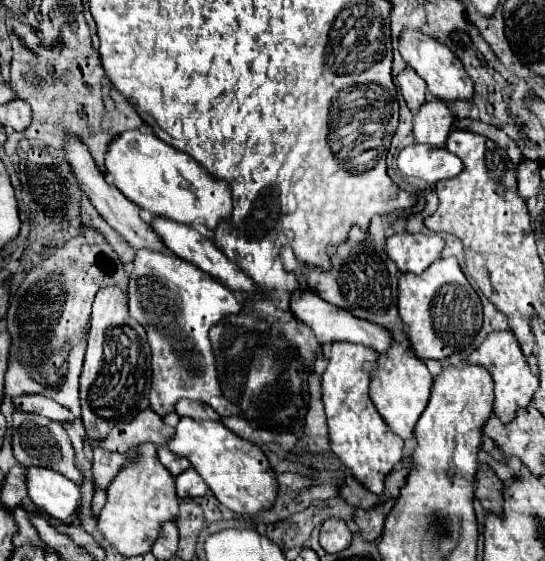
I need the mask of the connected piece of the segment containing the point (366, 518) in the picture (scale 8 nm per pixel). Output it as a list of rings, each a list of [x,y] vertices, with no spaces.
[[[389,499],[389,501],[377,505],[377,507],[373,507],[373,509],[357,509],[357,511],[355,511],[355,517],[353,517],[353,519],[355,519],[355,523],[359,525],[359,531],[361,531],[361,535],[363,535],[367,541],[379,539],[379,535],[381,535],[381,531],[383,531],[383,521],[385,521],[385,517],[389,515],[393,503],[395,503],[395,501]]]

